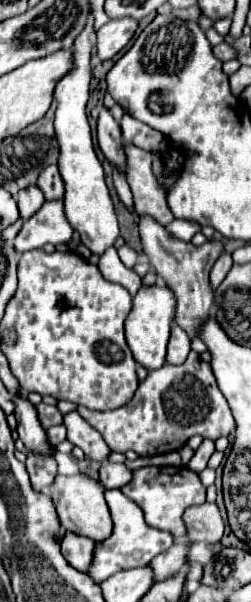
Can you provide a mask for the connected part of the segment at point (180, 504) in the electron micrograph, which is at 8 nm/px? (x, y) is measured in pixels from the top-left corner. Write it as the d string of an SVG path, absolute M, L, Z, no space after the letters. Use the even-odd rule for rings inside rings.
M187 467L137 469L133 475L133 481L127 483L121 491L143 509L149 525L161 531L169 531L175 539L183 539L187 535L185 523L183 523L183 511L191 505L205 503L205 485L199 481L199 475Z

